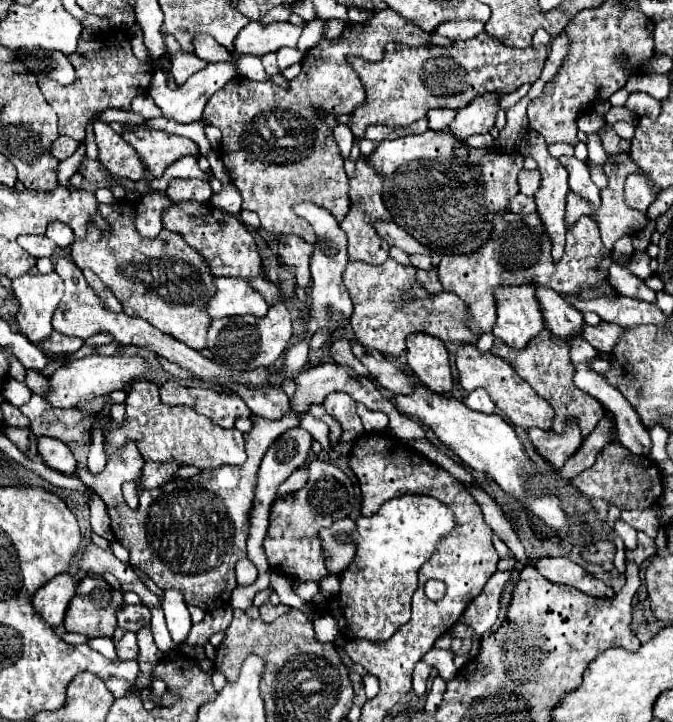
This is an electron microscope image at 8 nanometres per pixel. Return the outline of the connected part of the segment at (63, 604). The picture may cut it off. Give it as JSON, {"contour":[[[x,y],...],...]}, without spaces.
{"contour":[[[62,572],[60,576],[54,576],[52,580],[48,580],[48,584],[38,588],[32,604],[36,612],[42,614],[48,626],[54,628],[64,622],[66,608],[72,596],[76,596],[76,588],[78,588],[78,580],[70,572]]]}

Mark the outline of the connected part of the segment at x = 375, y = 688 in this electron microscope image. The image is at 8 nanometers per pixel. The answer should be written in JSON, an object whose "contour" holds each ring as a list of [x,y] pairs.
{"contour":[[[366,674],[366,676],[363,677],[363,685],[364,688],[366,688],[366,696],[368,699],[374,698],[380,690],[379,681],[376,676],[372,676],[372,674]]]}

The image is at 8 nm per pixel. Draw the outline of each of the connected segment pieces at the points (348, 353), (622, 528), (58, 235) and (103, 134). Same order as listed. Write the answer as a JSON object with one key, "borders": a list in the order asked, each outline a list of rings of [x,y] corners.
{"borders":[[[[338,338],[336,342],[332,342],[330,354],[332,354],[334,362],[348,364],[356,374],[366,376],[366,378],[372,376],[372,374],[368,372],[368,368],[364,368],[364,364],[360,364],[360,360],[356,360],[356,356],[352,356],[352,342],[350,342],[348,338]]],[[[618,518],[618,520],[616,520],[616,524],[614,524],[614,532],[622,538],[622,542],[624,542],[626,550],[634,550],[634,548],[638,546],[638,540],[636,540],[636,530],[634,530],[632,526],[628,526],[622,518]]],[[[50,222],[50,224],[48,224],[48,230],[46,230],[46,236],[48,236],[50,240],[54,240],[60,248],[66,248],[66,246],[70,246],[70,244],[74,242],[74,232],[72,232],[72,228],[68,228],[68,226],[62,224],[62,222]]],[[[94,122],[96,144],[100,148],[100,162],[118,178],[118,180],[140,180],[146,174],[144,162],[136,156],[136,150],[116,134],[110,124]]]]}

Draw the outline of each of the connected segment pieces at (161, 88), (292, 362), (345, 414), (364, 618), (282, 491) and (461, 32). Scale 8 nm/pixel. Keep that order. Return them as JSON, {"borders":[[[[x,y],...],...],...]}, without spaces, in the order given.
{"borders":[[[[216,62],[216,64],[208,64],[208,66],[206,66],[204,70],[200,70],[200,72],[192,74],[192,76],[186,80],[186,84],[178,86],[176,90],[170,90],[168,84],[166,84],[164,72],[156,70],[148,92],[150,92],[150,96],[154,98],[156,106],[162,110],[162,116],[166,116],[166,118],[176,120],[176,122],[182,124],[188,124],[202,118],[202,110],[204,110],[206,100],[208,100],[216,90],[220,90],[226,82],[230,82],[234,76],[238,76],[238,70],[236,70],[234,64],[230,64],[230,62]]],[[[62,258],[62,260],[56,260],[56,272],[64,278],[64,296],[54,312],[54,318],[52,318],[52,328],[56,328],[58,332],[62,334],[68,334],[68,336],[78,336],[78,338],[90,338],[98,332],[106,332],[106,334],[112,334],[114,340],[118,340],[120,344],[134,344],[134,346],[142,346],[146,350],[152,350],[156,352],[158,356],[166,358],[166,360],[172,360],[174,364],[180,364],[182,368],[186,368],[194,378],[202,380],[202,382],[208,382],[208,384],[220,384],[220,386],[228,386],[228,384],[244,384],[248,388],[264,388],[264,386],[278,386],[282,388],[282,382],[284,380],[294,380],[294,376],[304,368],[306,360],[308,360],[308,340],[302,340],[298,344],[294,344],[288,354],[286,354],[286,360],[282,364],[280,370],[270,370],[270,368],[256,368],[256,370],[250,370],[250,372],[236,372],[228,366],[222,366],[222,364],[216,364],[214,360],[202,356],[200,352],[188,348],[184,342],[172,338],[170,334],[164,334],[160,332],[158,328],[154,328],[152,324],[148,324],[146,320],[140,320],[140,318],[134,318],[134,316],[128,316],[124,312],[112,312],[110,308],[106,308],[98,294],[88,286],[86,278],[82,276],[82,270],[68,258]]],[[[332,392],[324,400],[324,408],[330,416],[334,416],[342,424],[344,434],[342,434],[340,442],[356,440],[356,436],[364,434],[362,422],[356,414],[356,402],[352,400],[352,396],[348,396],[344,392]]],[[[410,494],[388,500],[374,516],[364,518],[360,516],[356,520],[356,530],[352,534],[352,540],[356,542],[356,556],[352,564],[340,574],[340,596],[334,596],[328,600],[328,614],[336,616],[340,624],[340,632],[344,638],[362,638],[370,642],[384,642],[388,640],[402,624],[410,620],[410,600],[416,590],[416,576],[424,562],[430,560],[430,556],[436,552],[440,540],[444,536],[450,536],[452,530],[456,530],[456,518],[450,512],[446,504],[440,500]]],[[[298,468],[296,472],[292,472],[292,476],[290,476],[284,484],[280,484],[278,494],[280,494],[280,496],[286,496],[286,494],[296,492],[296,490],[304,488],[306,480],[308,480],[308,472],[306,472],[306,468]]],[[[466,20],[466,22],[444,22],[440,24],[434,32],[438,36],[446,36],[450,40],[468,40],[484,30],[484,24],[476,20]]]]}

